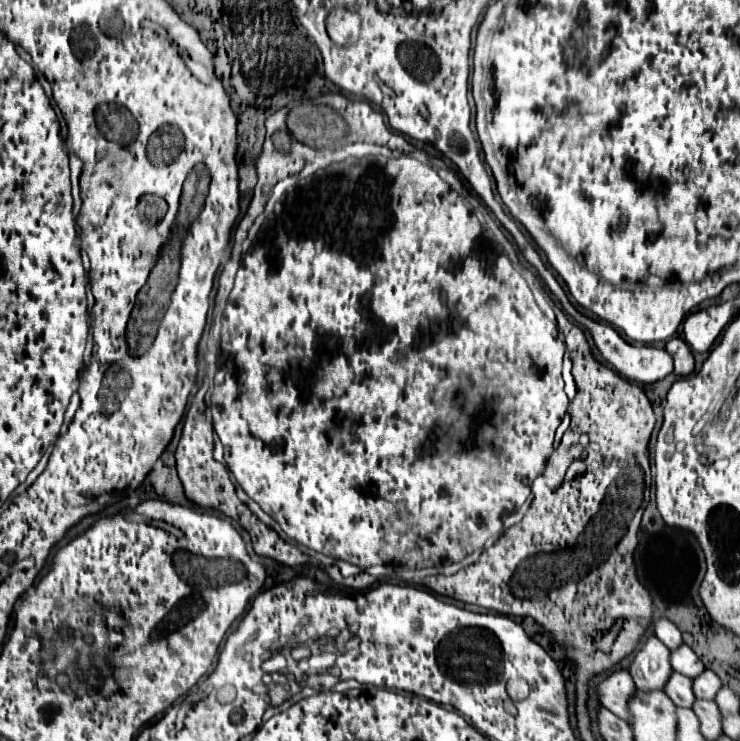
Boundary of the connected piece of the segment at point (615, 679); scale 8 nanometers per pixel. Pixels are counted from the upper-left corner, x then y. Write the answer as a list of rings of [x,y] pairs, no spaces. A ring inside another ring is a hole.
[[[615,671],[599,685],[601,705],[625,721],[631,721],[629,701],[633,701],[633,693],[637,687],[627,671]]]

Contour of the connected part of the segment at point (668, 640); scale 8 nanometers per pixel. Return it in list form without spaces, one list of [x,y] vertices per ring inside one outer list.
[[[659,619],[655,621],[655,635],[673,651],[679,645],[683,645],[683,637],[681,631],[669,621],[669,619]]]

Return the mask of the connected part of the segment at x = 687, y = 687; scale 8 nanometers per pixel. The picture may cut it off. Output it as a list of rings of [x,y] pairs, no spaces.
[[[673,673],[669,683],[665,685],[665,693],[673,699],[673,703],[677,707],[687,707],[687,709],[693,707],[695,695],[693,695],[693,683],[689,677],[685,677],[681,673]]]

